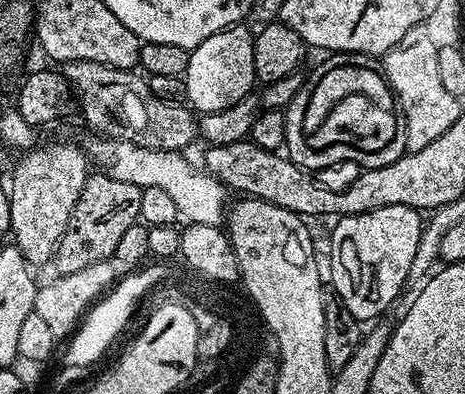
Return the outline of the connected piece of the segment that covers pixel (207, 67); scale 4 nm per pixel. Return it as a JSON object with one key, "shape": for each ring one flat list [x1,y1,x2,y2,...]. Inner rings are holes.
{"shape":[[243,23,230,25,225,31,217,31,217,35,209,35,205,43,190,50,185,101,196,114,225,111,225,107,233,107,241,99,252,96,254,89,251,88,257,85,253,67,255,33,245,26]]}

